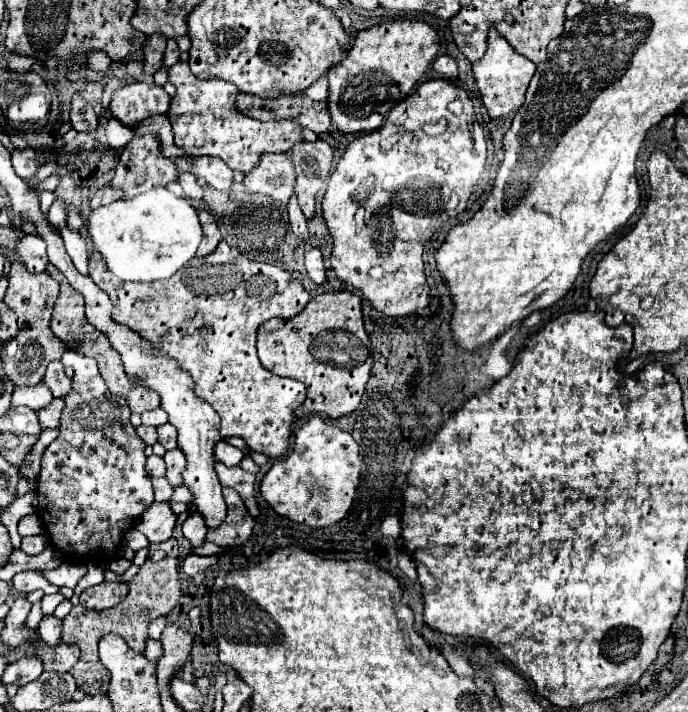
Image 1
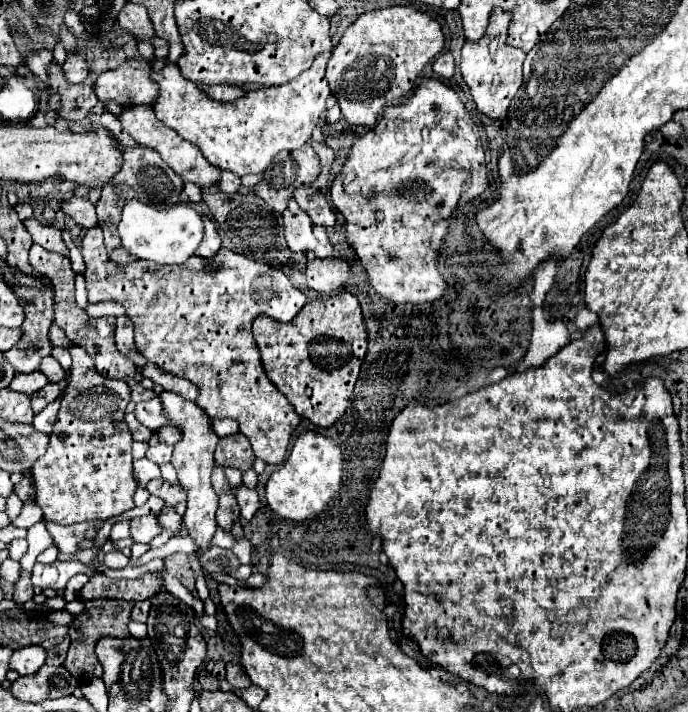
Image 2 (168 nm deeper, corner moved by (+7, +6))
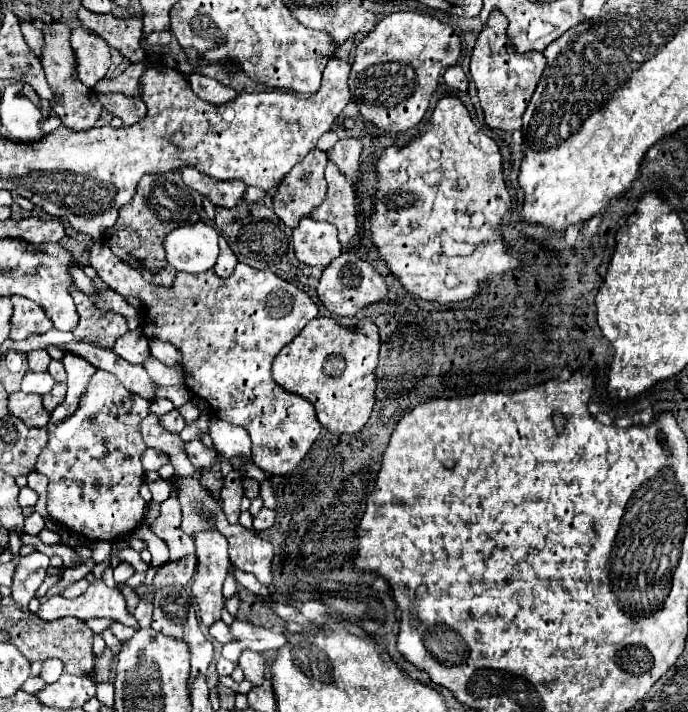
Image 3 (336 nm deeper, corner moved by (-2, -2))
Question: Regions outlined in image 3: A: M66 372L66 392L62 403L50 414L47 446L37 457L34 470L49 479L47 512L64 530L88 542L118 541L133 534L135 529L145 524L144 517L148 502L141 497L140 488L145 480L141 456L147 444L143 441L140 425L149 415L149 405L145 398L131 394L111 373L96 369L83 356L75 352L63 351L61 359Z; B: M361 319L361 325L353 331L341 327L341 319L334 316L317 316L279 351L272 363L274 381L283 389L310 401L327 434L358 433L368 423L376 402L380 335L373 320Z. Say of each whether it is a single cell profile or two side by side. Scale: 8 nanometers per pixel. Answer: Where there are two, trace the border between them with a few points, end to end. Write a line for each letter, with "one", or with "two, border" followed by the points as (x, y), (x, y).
A: two, border (97, 369), (88, 379), (84, 391), (80, 395), (77, 408), (65, 418), (49, 422)
B: one

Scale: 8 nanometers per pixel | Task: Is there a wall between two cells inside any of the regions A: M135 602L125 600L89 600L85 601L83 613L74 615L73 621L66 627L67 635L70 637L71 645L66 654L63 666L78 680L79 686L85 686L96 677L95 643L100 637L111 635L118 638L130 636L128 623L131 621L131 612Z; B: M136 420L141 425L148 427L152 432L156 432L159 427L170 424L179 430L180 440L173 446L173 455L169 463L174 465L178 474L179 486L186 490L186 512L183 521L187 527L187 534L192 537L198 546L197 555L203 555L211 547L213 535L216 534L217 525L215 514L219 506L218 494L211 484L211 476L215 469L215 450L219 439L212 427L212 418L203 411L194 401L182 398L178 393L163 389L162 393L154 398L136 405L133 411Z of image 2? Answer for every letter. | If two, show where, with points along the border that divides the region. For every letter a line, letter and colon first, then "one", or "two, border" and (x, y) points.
A: one
B: two, border (158, 396), (162, 413), (167, 423)

